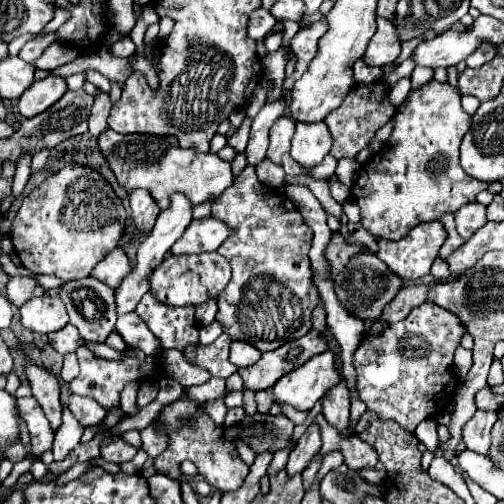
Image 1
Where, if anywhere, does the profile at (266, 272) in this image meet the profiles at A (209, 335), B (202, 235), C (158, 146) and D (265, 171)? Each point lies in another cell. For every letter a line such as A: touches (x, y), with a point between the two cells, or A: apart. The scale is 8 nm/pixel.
A: touches (222, 325)
B: touches (228, 226)
C: touches (225, 190)
D: touches (263, 182)

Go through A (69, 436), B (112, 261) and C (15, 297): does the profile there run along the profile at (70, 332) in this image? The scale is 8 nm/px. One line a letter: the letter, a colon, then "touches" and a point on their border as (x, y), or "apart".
A: apart
B: apart
C: apart

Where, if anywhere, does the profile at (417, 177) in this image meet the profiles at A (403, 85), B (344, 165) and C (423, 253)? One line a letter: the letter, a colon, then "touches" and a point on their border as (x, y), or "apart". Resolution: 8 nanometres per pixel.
A: touches (405, 100)
B: touches (357, 177)
C: touches (418, 225)

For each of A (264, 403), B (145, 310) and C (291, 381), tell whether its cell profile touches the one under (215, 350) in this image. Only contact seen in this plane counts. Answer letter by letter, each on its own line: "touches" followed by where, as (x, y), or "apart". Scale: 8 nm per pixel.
A: apart
B: touches (189, 346)
C: apart

